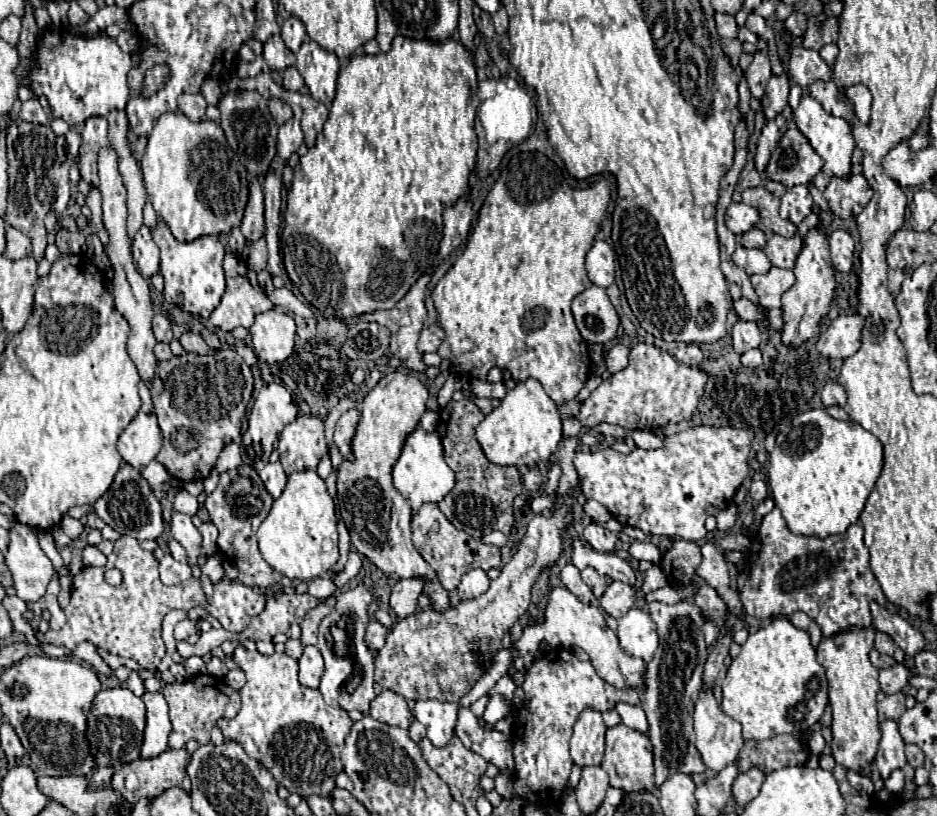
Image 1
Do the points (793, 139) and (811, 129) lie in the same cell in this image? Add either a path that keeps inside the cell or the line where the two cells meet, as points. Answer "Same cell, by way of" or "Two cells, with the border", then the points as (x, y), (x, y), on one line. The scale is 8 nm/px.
Two cells, with the border (793, 122), (800, 130), (800, 133), (806, 137), (808, 143), (814, 148), (814, 151), (824, 160), (822, 170)

